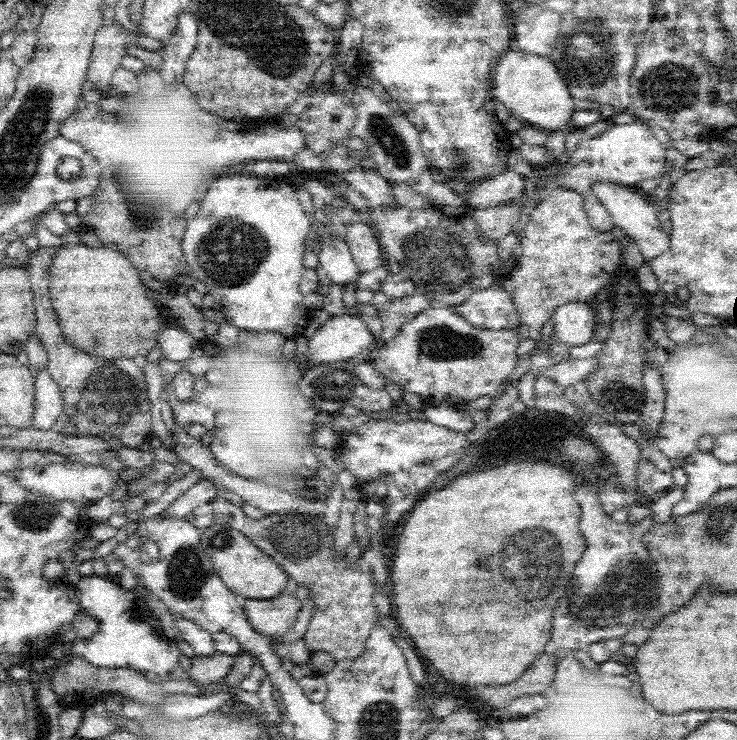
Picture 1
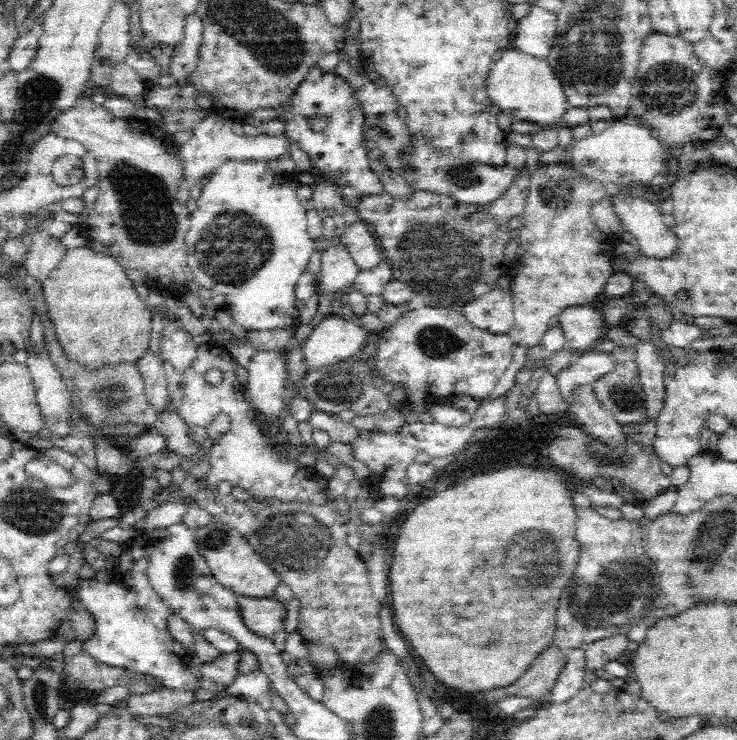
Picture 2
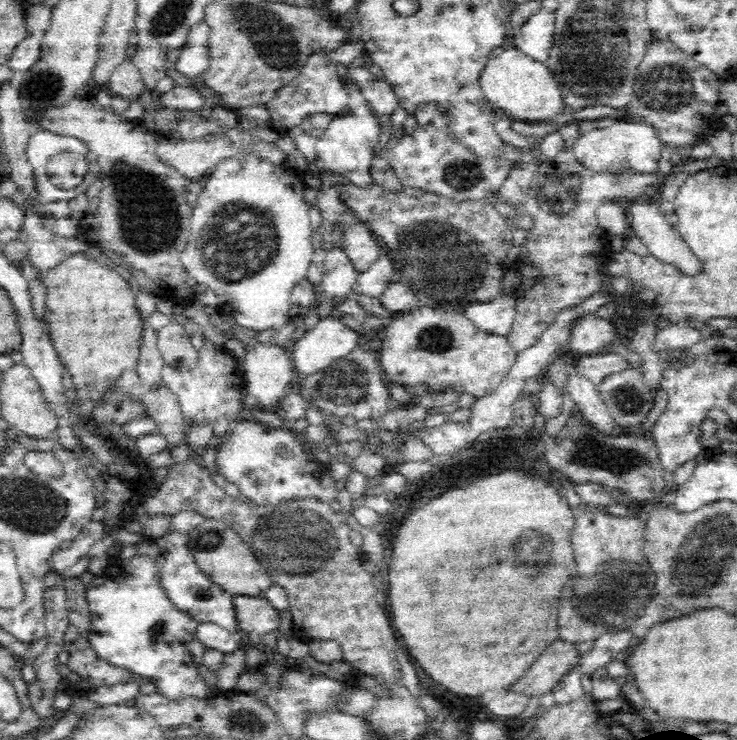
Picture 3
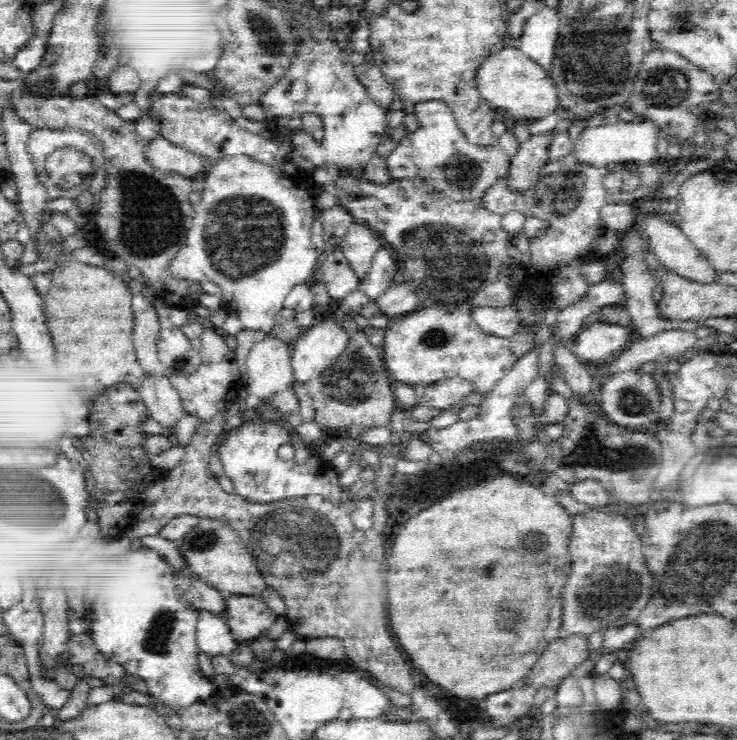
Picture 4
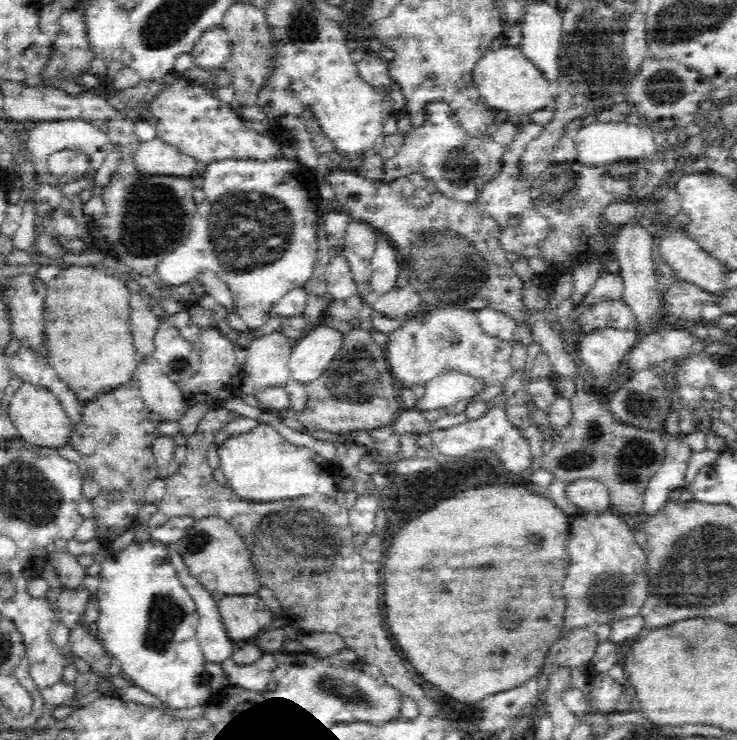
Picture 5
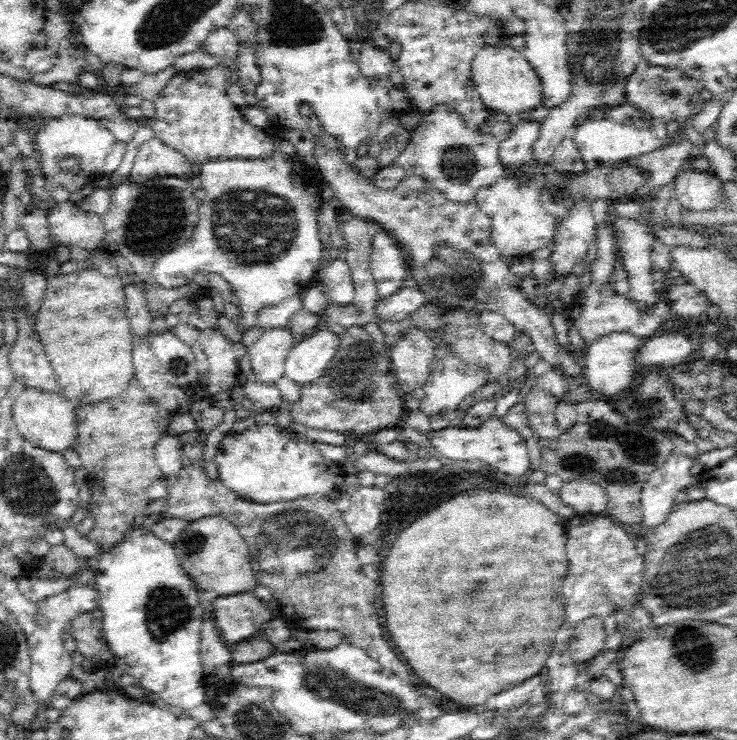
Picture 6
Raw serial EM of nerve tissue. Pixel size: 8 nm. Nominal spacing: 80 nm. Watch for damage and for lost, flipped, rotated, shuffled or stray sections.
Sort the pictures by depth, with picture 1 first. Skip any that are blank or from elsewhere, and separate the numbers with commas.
1, 2, 3, 4, 5, 6

